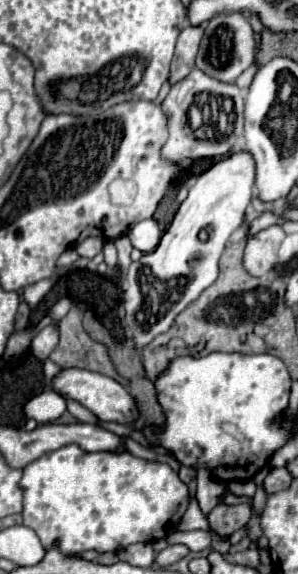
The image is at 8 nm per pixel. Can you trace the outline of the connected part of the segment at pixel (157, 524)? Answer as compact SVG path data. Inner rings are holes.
M63 446L25 466L19 486L23 488L23 524L35 530L43 546L59 542L61 550L67 554L81 554L85 550L117 552L135 542L167 538L177 530L177 524L191 502L189 488L167 464L141 460L127 450L85 452L79 446Z

